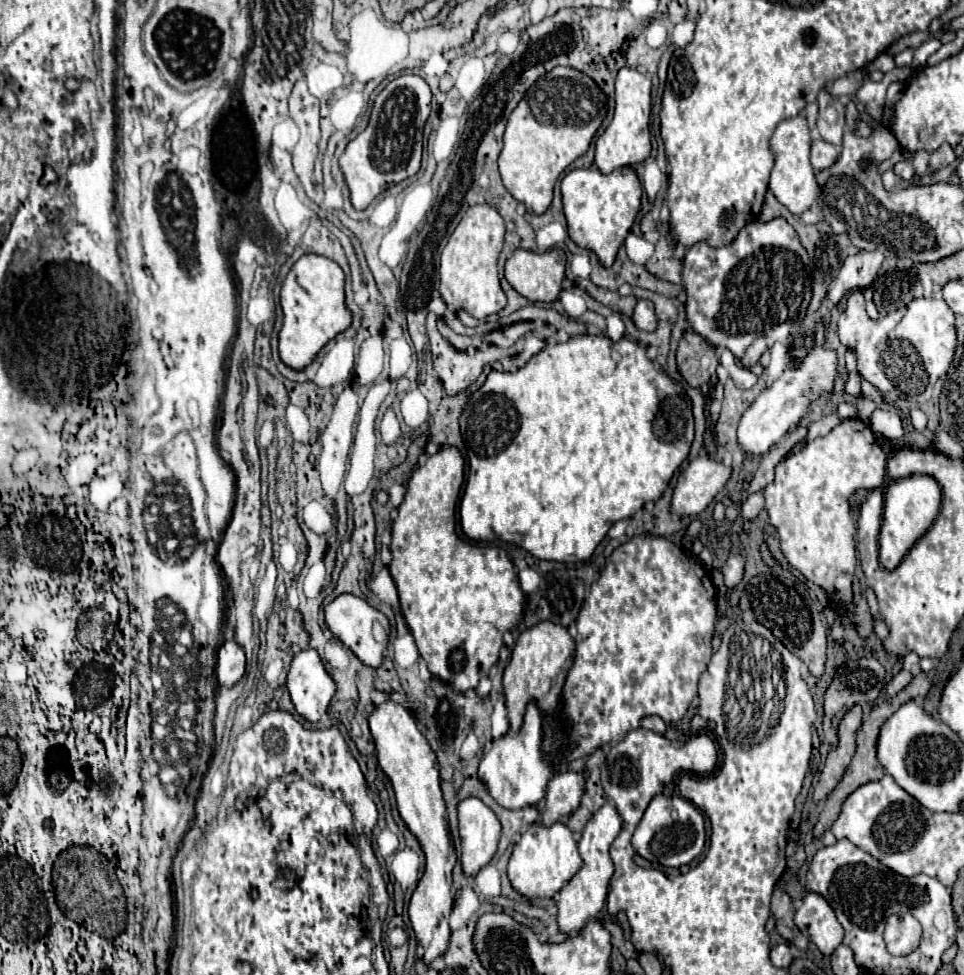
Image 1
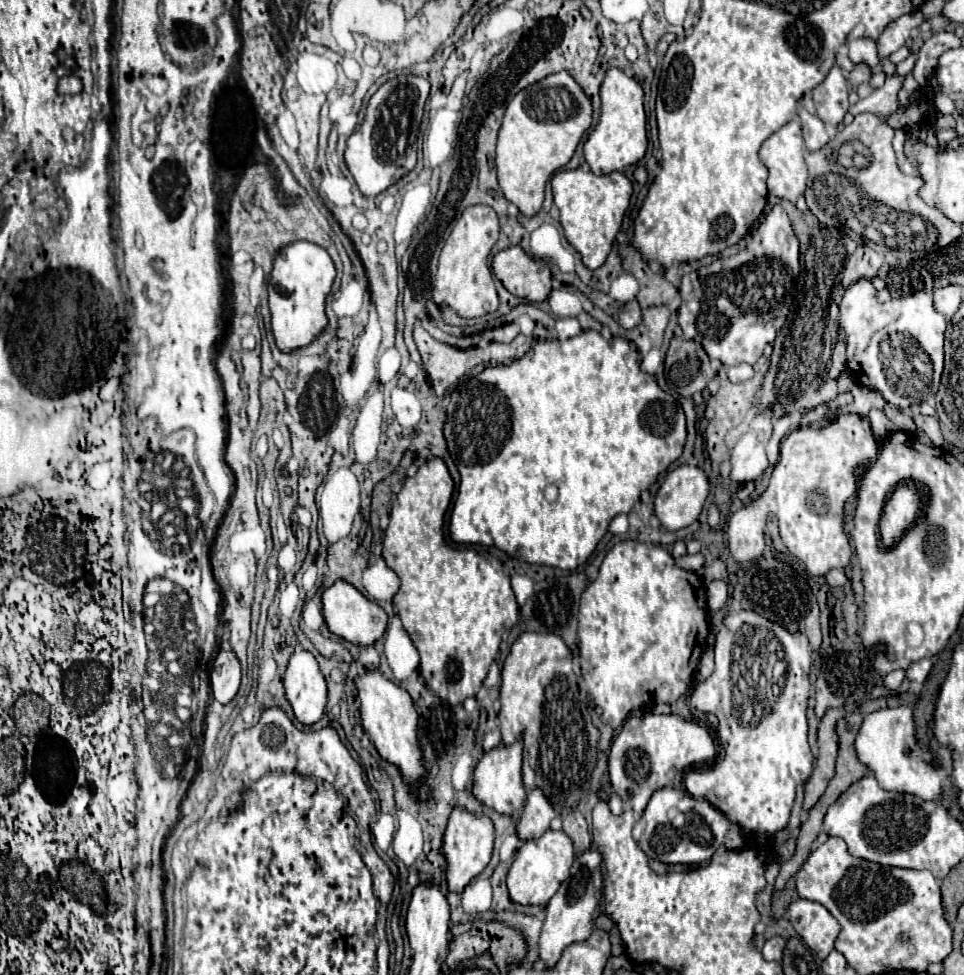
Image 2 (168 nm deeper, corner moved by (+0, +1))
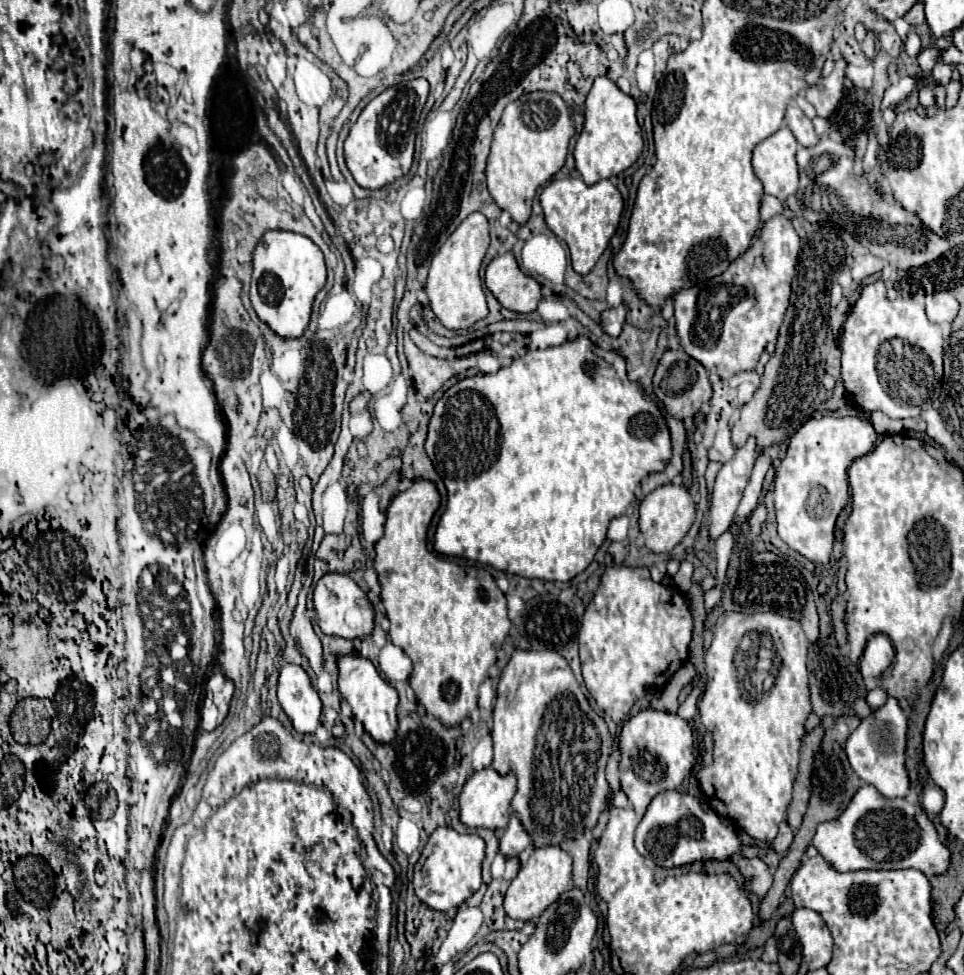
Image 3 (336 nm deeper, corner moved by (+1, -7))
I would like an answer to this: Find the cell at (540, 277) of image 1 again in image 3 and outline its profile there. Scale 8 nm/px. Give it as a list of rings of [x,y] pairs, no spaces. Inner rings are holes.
[[[512,252],[498,254],[488,264],[484,282],[498,302],[514,312],[534,312],[542,300],[540,284],[520,270]]]

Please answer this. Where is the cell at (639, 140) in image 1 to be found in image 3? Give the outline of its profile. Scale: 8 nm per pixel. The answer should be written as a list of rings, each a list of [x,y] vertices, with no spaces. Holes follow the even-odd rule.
[[[600,76],[586,98],[586,124],[574,146],[576,170],[586,184],[596,184],[612,174],[620,174],[630,168],[642,154],[644,140],[642,128],[636,118],[636,102],[630,94],[624,94],[610,78]]]

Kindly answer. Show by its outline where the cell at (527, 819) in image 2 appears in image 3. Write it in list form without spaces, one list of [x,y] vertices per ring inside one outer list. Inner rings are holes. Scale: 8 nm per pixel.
[[[512,812],[510,824],[500,838],[500,852],[506,858],[512,858],[512,856],[518,856],[522,850],[526,850],[530,844],[532,844],[532,838],[528,838],[528,832],[524,830],[524,826],[520,826],[518,814]]]

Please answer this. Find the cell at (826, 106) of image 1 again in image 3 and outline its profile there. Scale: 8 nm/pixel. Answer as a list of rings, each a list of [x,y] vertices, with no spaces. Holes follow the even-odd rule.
[[[838,60],[834,72],[806,92],[806,100],[816,108],[820,118],[830,118],[836,112],[840,98],[844,96],[844,68],[846,62]]]

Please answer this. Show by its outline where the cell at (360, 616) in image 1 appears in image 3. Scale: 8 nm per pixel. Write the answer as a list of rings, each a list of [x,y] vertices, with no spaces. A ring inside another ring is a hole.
[[[326,574],[314,586],[314,608],[318,614],[320,630],[328,636],[338,636],[344,640],[362,640],[374,632],[374,608],[358,584],[344,574]]]

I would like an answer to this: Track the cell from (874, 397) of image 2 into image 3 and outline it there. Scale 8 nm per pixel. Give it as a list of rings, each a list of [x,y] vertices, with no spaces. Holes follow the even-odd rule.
[[[872,412],[870,414],[870,420],[872,420],[872,426],[878,434],[898,434],[902,432],[902,420],[892,420],[888,418],[884,412]]]

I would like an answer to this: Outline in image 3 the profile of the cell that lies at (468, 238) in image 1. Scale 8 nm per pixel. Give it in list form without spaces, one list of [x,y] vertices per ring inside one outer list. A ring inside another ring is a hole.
[[[474,212],[456,228],[456,232],[432,258],[432,266],[424,290],[430,298],[430,306],[434,314],[450,330],[468,330],[478,320],[484,320],[488,316],[488,304],[478,274],[488,246],[490,246],[488,218],[480,212]]]

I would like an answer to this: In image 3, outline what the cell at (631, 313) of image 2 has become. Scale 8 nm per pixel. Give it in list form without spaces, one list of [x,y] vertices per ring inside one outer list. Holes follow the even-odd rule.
[[[624,306],[610,308],[610,310],[602,312],[602,328],[610,336],[618,336],[622,332],[624,322],[626,322],[626,308]]]

